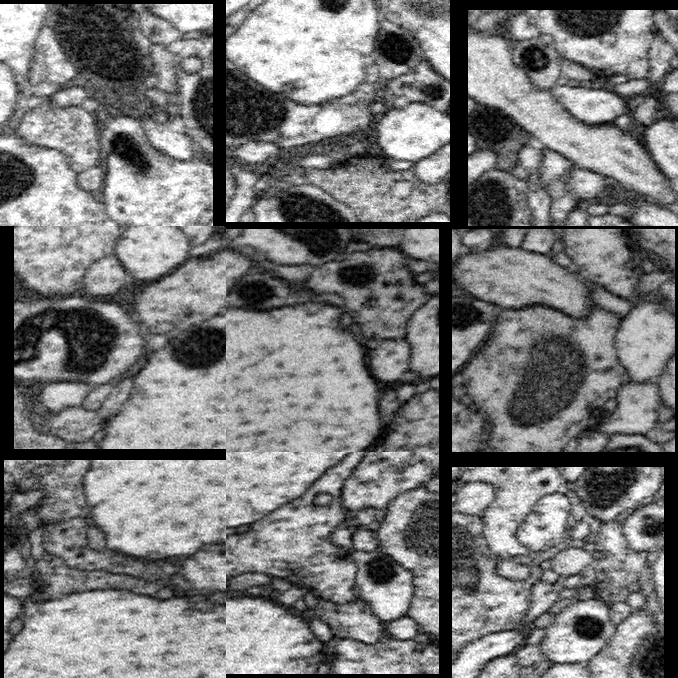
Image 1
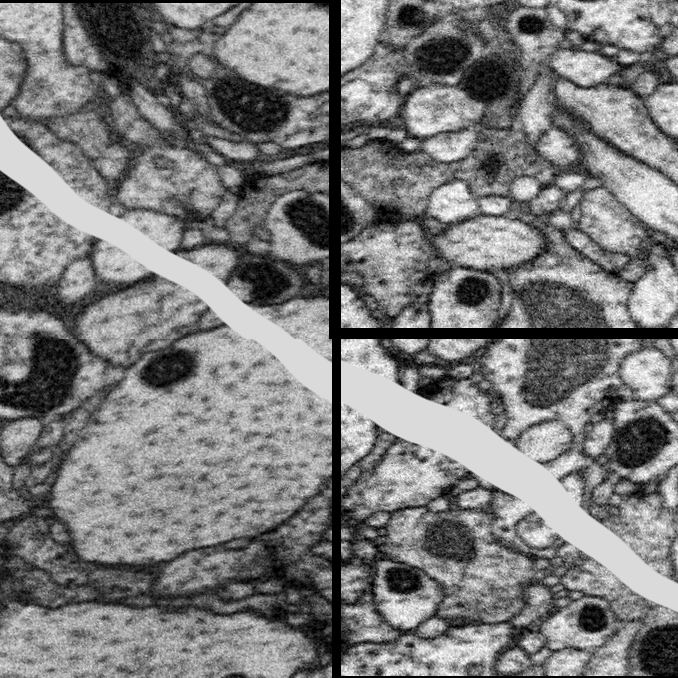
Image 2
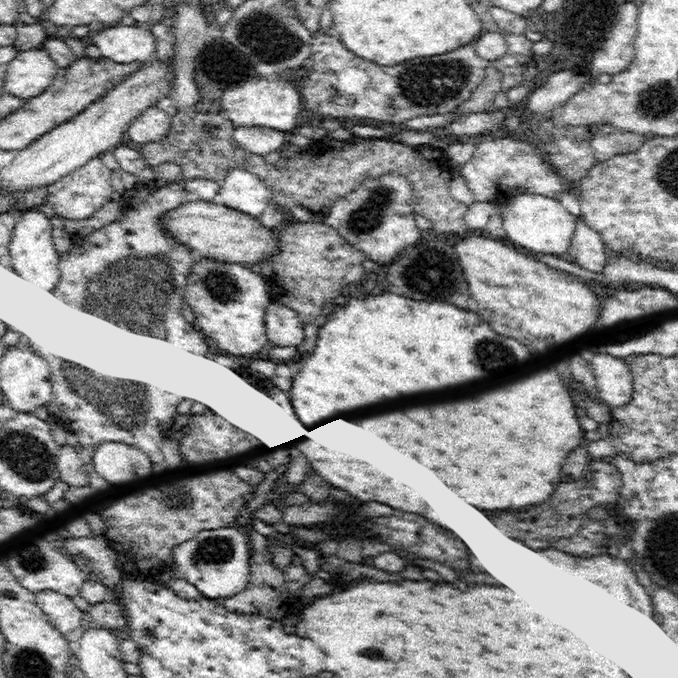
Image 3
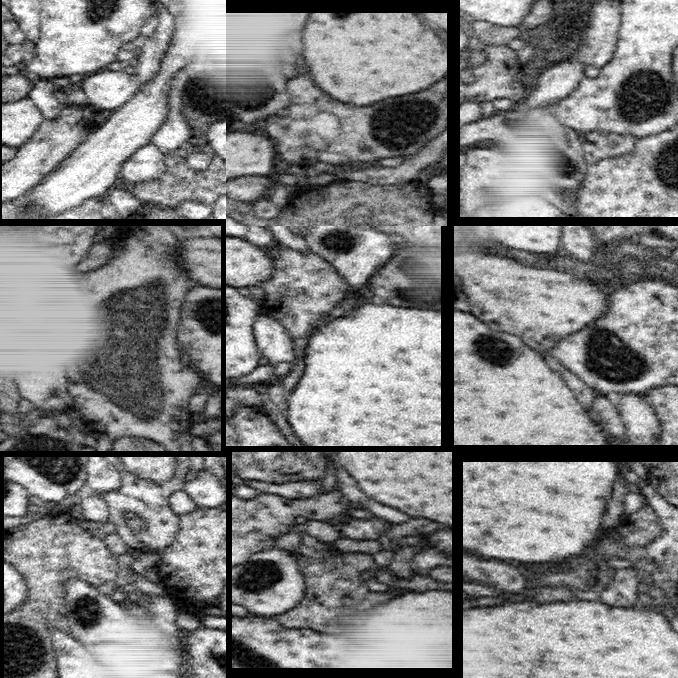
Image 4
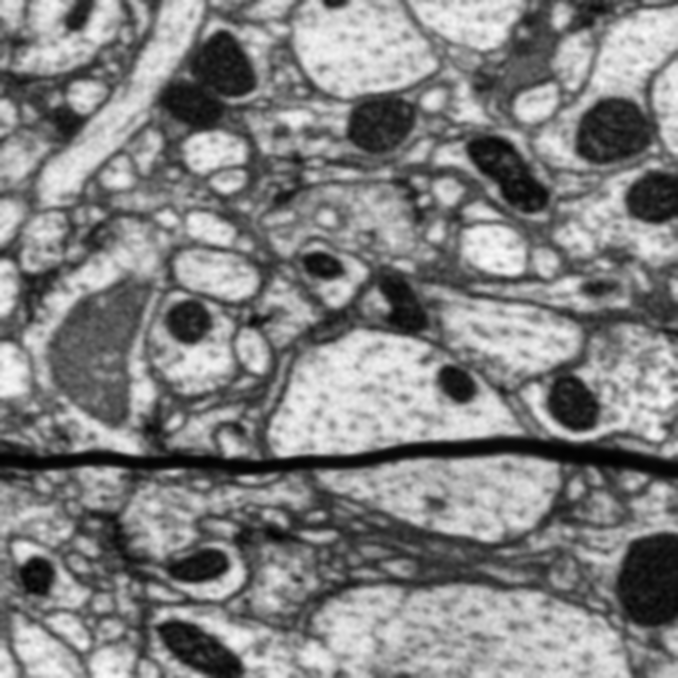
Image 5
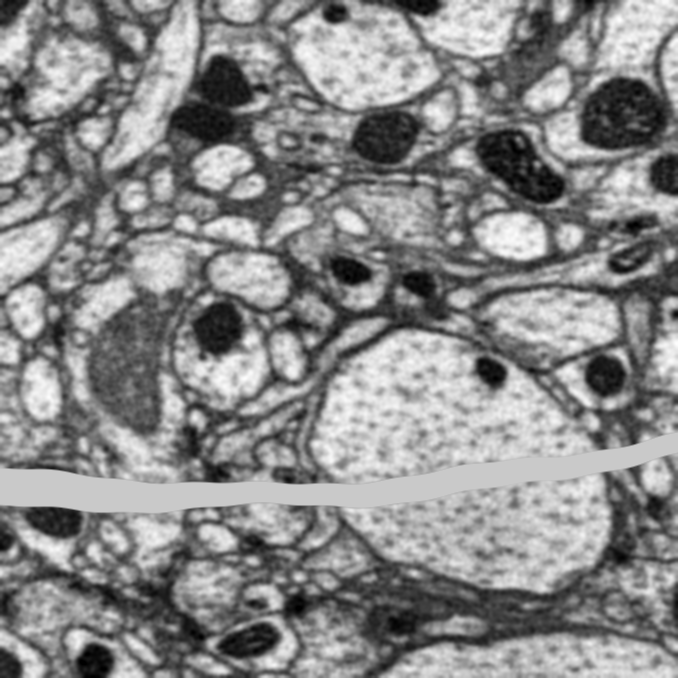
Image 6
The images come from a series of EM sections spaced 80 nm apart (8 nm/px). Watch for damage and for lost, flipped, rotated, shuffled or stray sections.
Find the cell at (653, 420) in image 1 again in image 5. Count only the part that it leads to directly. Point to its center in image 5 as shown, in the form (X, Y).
(9, 373)

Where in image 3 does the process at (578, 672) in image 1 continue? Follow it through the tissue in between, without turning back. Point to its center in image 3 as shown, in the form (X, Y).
(64, 615)

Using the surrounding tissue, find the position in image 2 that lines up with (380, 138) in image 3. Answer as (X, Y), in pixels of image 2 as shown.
(308, 161)

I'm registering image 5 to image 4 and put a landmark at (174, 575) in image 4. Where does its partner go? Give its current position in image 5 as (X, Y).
(127, 544)

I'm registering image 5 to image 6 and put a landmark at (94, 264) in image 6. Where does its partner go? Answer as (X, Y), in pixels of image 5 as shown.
(73, 239)

